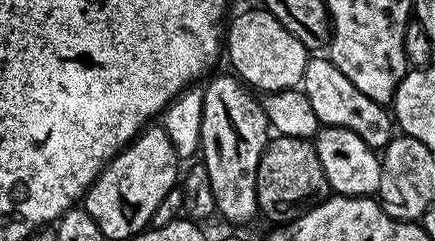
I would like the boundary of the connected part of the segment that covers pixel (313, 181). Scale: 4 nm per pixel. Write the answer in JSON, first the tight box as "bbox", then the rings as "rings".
{"bbox":[257,136,331,224],"rings":[[[275,136],[268,141],[257,164],[257,204],[262,217],[275,222],[271,224],[293,222],[308,210],[327,201],[331,193],[325,168],[321,168],[321,160],[308,139]]]}

